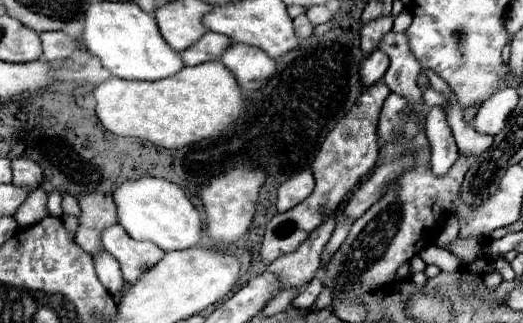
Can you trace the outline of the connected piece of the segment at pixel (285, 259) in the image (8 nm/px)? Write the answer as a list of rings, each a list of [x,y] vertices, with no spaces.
[[[337,213],[331,219],[323,221],[317,229],[313,229],[297,251],[275,259],[267,267],[267,271],[279,275],[283,287],[299,287],[299,283],[311,281],[315,271],[319,269],[321,251],[329,241],[331,233],[335,231],[335,225],[337,225]]]

